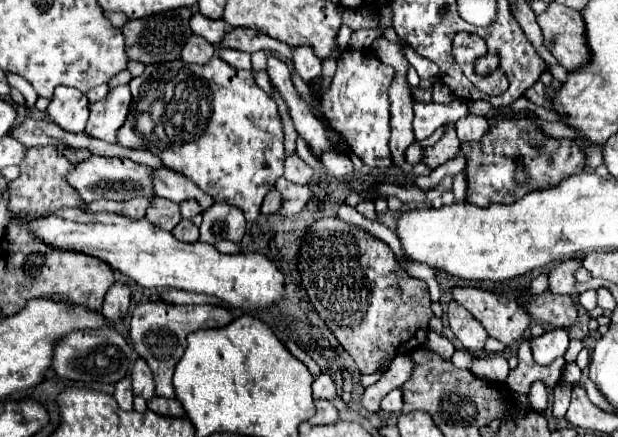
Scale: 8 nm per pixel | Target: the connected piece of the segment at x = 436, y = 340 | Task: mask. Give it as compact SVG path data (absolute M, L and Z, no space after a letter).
M429 332L429 338L427 338L427 348L437 352L443 360L451 360L455 348L453 344L443 336L443 334L435 334L435 332Z

